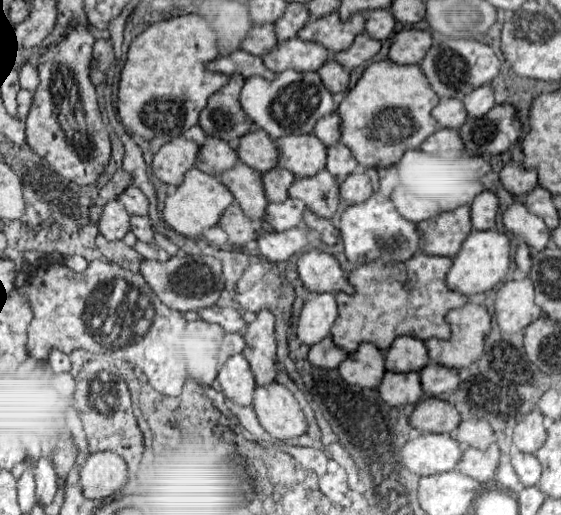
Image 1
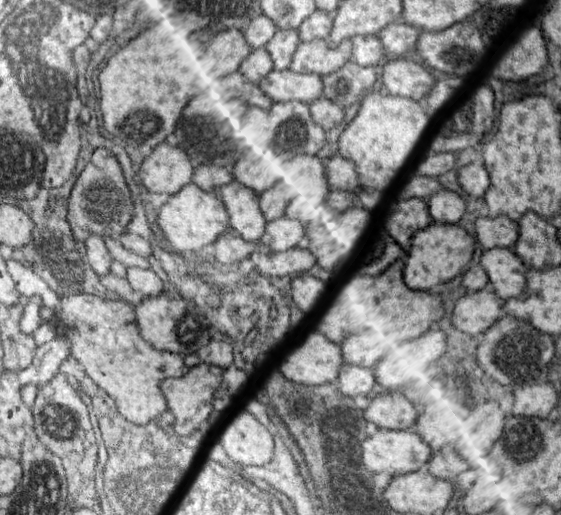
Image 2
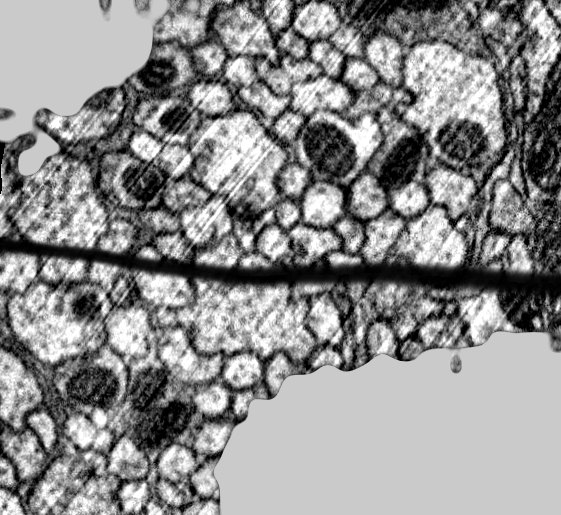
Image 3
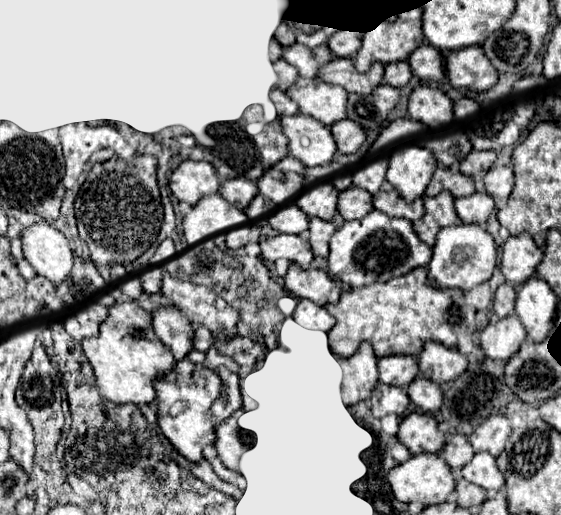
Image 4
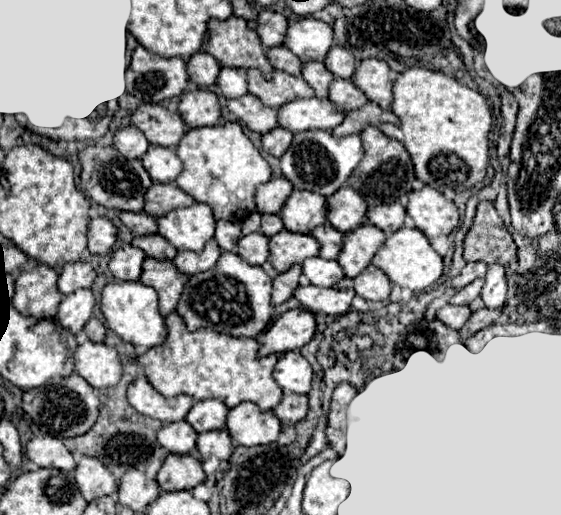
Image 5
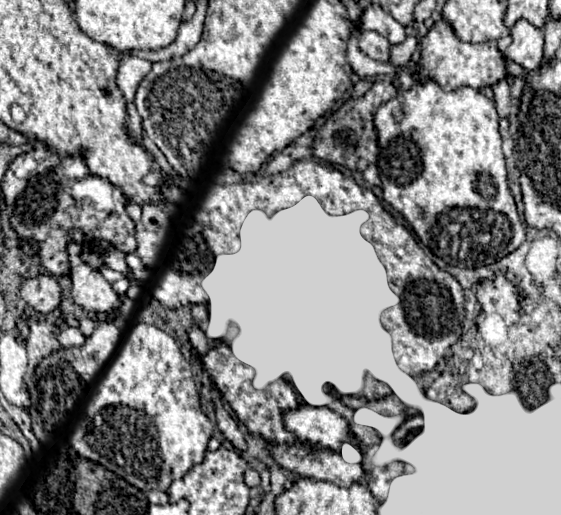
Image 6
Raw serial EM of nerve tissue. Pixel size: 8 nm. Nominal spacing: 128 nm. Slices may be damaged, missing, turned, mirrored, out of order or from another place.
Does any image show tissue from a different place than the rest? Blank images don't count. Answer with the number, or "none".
6

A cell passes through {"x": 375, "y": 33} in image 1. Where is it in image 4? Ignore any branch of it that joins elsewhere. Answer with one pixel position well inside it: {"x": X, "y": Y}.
{"x": 397, "y": 75}

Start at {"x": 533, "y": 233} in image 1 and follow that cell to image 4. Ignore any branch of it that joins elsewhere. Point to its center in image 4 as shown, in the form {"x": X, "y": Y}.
{"x": 534, "y": 305}

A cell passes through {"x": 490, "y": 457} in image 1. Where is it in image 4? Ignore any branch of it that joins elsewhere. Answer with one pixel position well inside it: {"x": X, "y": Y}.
{"x": 467, "y": 495}

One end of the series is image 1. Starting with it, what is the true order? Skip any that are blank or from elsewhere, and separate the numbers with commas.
1, 3, 5, 2, 4

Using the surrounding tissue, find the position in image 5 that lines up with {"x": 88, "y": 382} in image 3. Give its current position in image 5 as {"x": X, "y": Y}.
{"x": 62, "y": 409}

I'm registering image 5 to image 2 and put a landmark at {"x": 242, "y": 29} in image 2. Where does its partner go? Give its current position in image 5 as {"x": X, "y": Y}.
{"x": 353, "y": 60}

